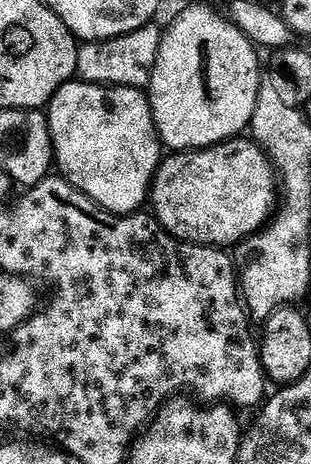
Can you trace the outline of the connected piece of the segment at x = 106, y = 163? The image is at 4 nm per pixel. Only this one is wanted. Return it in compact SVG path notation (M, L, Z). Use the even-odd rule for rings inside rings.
M67 82L46 107L52 148L59 173L112 214L135 214L149 201L152 183L162 161L162 143L156 131L152 104L143 89L134 86L98 86L94 82Z

